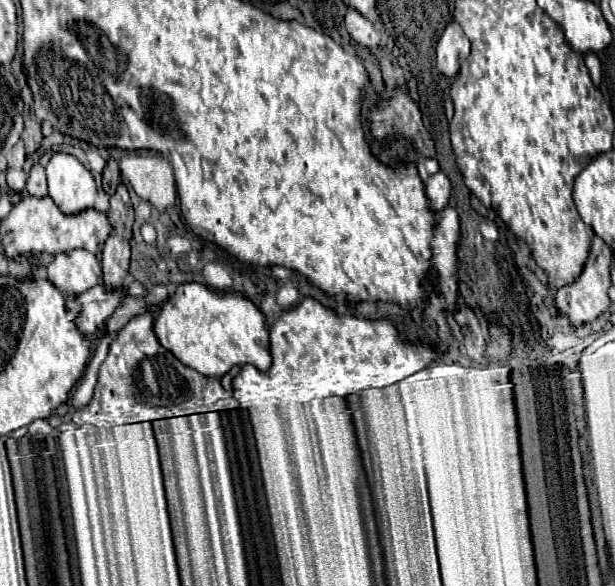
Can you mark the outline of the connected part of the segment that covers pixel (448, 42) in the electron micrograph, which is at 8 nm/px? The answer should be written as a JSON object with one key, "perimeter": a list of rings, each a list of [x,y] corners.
{"perimeter":[[[449,23],[437,43],[437,69],[447,77],[455,77],[467,55],[469,39],[457,23]]]}

